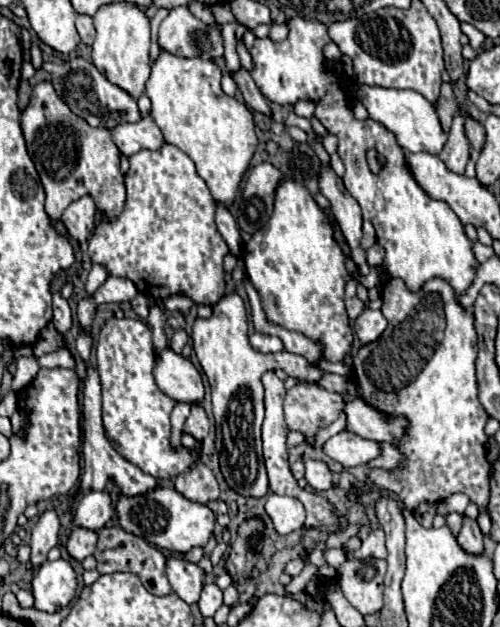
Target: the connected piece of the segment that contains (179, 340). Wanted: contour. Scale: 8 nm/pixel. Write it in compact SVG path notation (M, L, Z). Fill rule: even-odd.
M178 330L178 332L172 336L172 340L170 340L170 348L172 348L176 354L180 354L180 352L182 352L182 348L186 346L188 341L188 334L184 330Z

